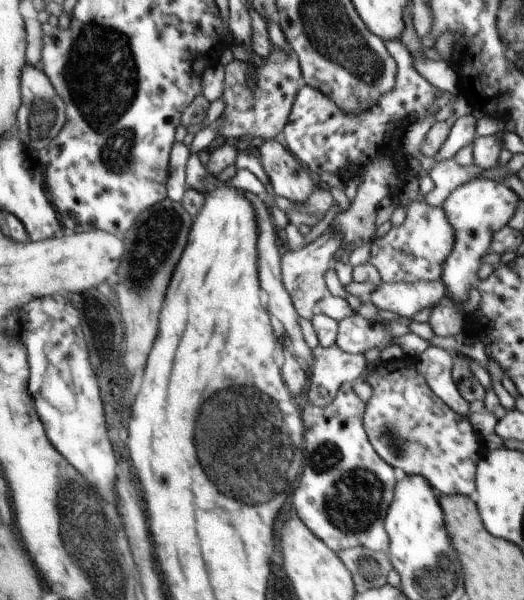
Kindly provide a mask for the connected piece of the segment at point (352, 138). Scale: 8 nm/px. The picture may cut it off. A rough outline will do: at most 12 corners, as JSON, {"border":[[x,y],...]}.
{"border":[[399,48],[395,88],[343,114],[306,84],[280,141],[313,174],[361,178],[333,234],[370,246],[410,176],[405,130],[438,89]]}

